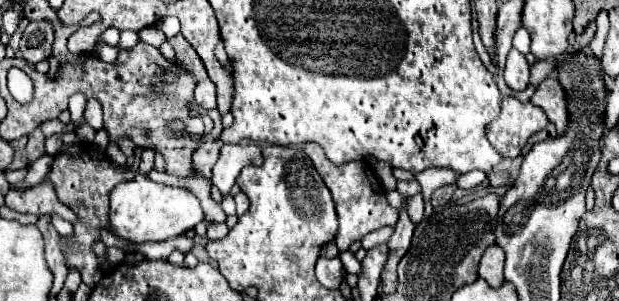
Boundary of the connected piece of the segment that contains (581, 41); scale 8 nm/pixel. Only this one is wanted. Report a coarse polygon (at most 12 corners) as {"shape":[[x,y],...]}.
{"shape":[[590,23],[585,33],[578,35],[569,54],[587,47],[595,36],[596,23]]}

